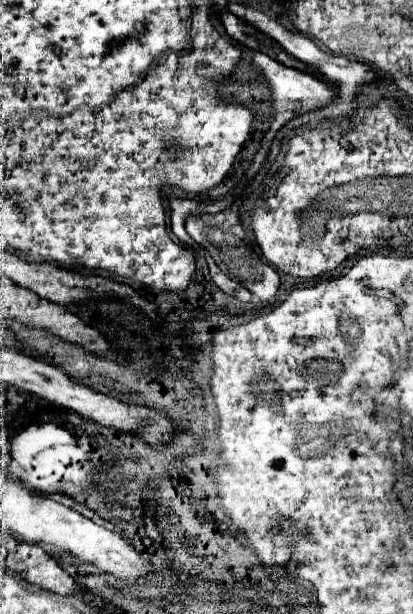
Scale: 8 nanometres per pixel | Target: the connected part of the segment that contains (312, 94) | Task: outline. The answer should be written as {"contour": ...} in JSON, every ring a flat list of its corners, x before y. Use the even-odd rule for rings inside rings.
{"contour":[[254,52,254,60,252,64,266,76,270,88,272,88,272,96,274,96,274,110,276,110,276,120,272,124,272,132,280,130,286,122,290,122,292,118,296,116,302,116,306,112,312,112,312,110,320,110,328,104,334,104,338,100,338,94,328,88,324,82,316,80,314,76,310,74,304,74,300,70,294,70,294,68,286,68,282,64,278,64,276,60,268,58,266,54,258,54]]}

